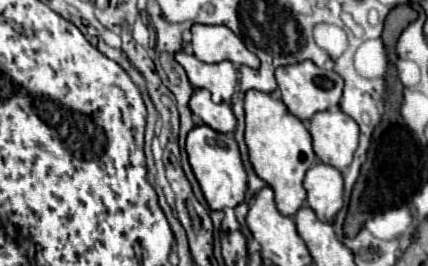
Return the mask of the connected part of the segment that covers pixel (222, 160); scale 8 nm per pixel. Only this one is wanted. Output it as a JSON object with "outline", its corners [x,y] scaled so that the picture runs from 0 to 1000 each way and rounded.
{"outline":[[[470,470],[442,492],[432,560],[437,560],[442,620],[456,650],[456,673],[465,680],[479,756],[488,763],[493,786],[512,793],[512,786],[554,778],[558,763],[568,763],[568,741],[577,718],[577,650],[563,613],[554,530],[540,508],[526,508],[484,470]]]}

